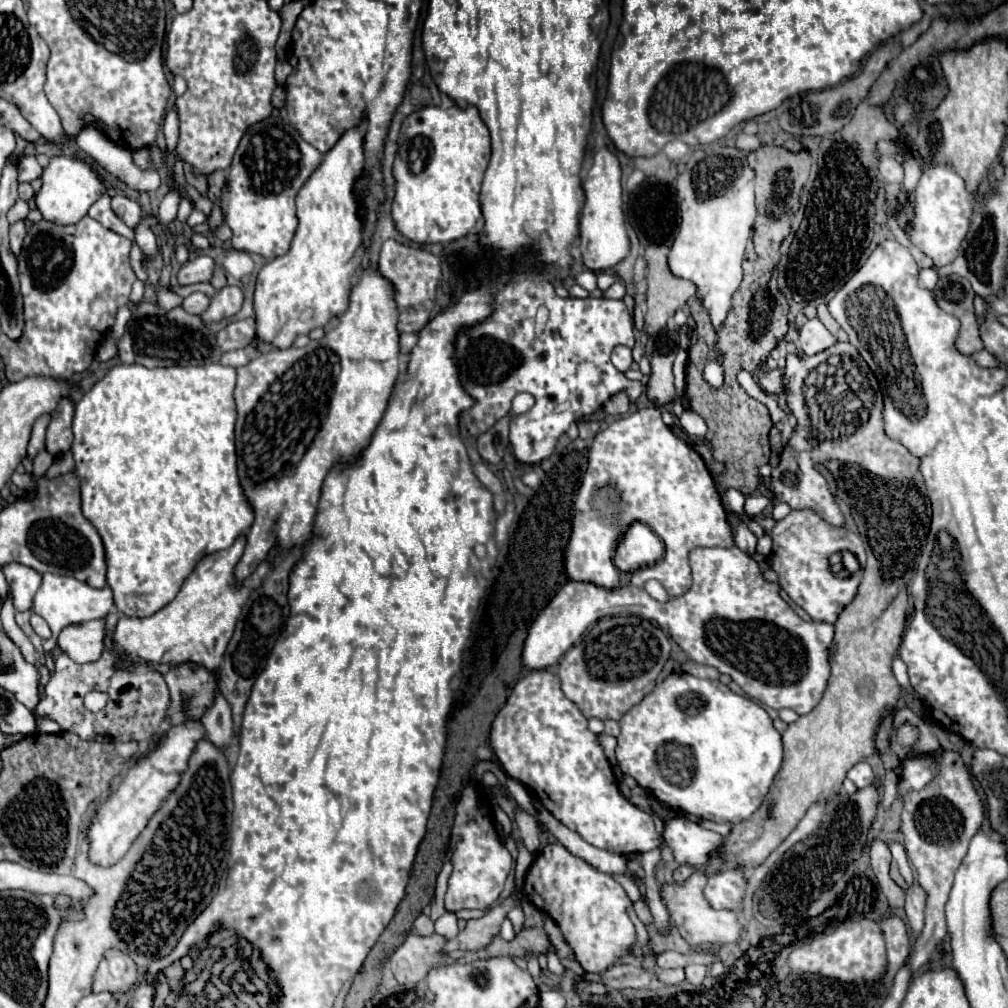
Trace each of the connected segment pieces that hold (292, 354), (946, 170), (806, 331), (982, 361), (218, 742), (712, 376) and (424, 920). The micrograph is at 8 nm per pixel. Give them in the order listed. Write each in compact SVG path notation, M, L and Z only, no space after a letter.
M362 267L360 273L360 281L358 285L354 285L352 295L350 295L350 307L340 315L340 323L336 329L332 329L330 333L326 333L324 339L320 341L310 341L306 347L298 349L298 347L290 347L284 351L270 351L264 353L256 359L252 359L248 365L238 369L238 383L236 383L236 405L238 405L238 421L236 421L236 453L238 453L238 475L240 475L240 483L244 489L246 499L250 501L250 505L254 507L254 523L246 535L248 543L244 549L244 555L240 559L240 563L236 565L236 579L244 581L248 575L252 575L252 571L268 557L268 551L274 545L280 547L292 547L298 545L302 541L308 541L312 537L312 523L318 511L318 499L320 499L320 487L322 481L326 477L326 473L332 469L332 465L342 459L342 461L354 461L356 455L360 455L360 451L368 445L368 439L372 437L372 431L378 427L384 409L388 405L388 399L392 395L392 389L396 385L398 379L398 311L396 311L396 289L392 287L392 283L388 283L388 279L384 279L376 269L372 267Z
M930 163L914 191L914 217L908 221L906 235L924 255L928 255L934 261L936 267L948 265L950 259L956 259L958 255L958 245L968 233L970 219L978 203L978 193L966 191L964 179L956 175L952 167Z
M808 319L800 327L800 349L804 355L816 355L816 353L832 347L834 343L836 343L836 339L820 323L820 319Z
M978 351L978 353L974 353L972 355L974 359L976 359L976 363L980 365L980 367L1004 367L1004 363L1000 363L992 353L988 353L988 351Z
M218 693L216 695L216 703L206 709L202 723L206 727L206 737L210 743L214 743L218 749L228 749L234 737L234 729L232 729L232 713L230 707L226 703L226 699Z
M710 359L708 361L708 365L704 369L704 377L706 377L706 381L712 387L720 387L722 385L722 381L724 381L724 369L722 369L722 365L720 365L718 359Z
M418 915L418 919L412 925L414 935L432 935L434 933L434 923L428 915Z

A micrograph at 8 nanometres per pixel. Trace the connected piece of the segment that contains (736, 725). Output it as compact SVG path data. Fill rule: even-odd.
M688 673L668 675L618 725L616 761L622 773L634 777L642 789L650 791L668 807L716 823L740 823L748 819L760 807L782 763L782 737L758 703L736 695L720 681L700 679Z

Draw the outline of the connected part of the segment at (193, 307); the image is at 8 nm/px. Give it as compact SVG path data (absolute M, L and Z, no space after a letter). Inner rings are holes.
M192 293L190 297L184 299L182 307L184 307L188 313L200 315L200 313L204 313L204 311L208 309L208 303L210 303L210 297L208 297L206 293Z

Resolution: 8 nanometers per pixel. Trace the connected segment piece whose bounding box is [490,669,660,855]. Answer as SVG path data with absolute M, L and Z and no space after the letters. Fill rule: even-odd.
M546 669L530 671L514 685L506 703L518 705L500 709L492 723L490 743L512 779L536 791L540 803L566 827L590 833L594 847L630 855L660 845L652 815L618 793L618 781L598 745L598 737L588 729L588 721L576 703L562 693L558 675Z

